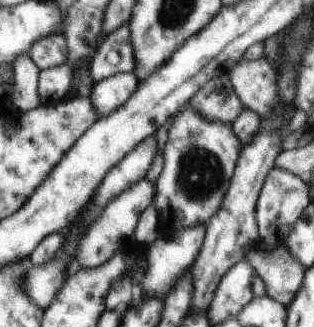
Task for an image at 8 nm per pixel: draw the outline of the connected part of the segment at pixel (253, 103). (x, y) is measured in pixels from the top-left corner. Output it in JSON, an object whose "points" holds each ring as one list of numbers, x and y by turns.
{"points":[[243,58,230,69,228,77,242,105,254,111,260,119,267,116,277,104,277,73,273,63,266,58,253,61,247,61,246,58]]}

